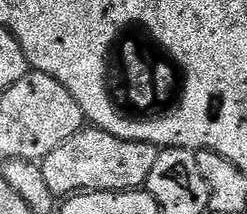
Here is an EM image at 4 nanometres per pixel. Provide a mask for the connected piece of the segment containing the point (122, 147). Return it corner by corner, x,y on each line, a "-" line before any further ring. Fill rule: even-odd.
88,125
42,160
46,186
57,197
86,191
134,191
147,184
160,152
153,143
119,139
101,127

